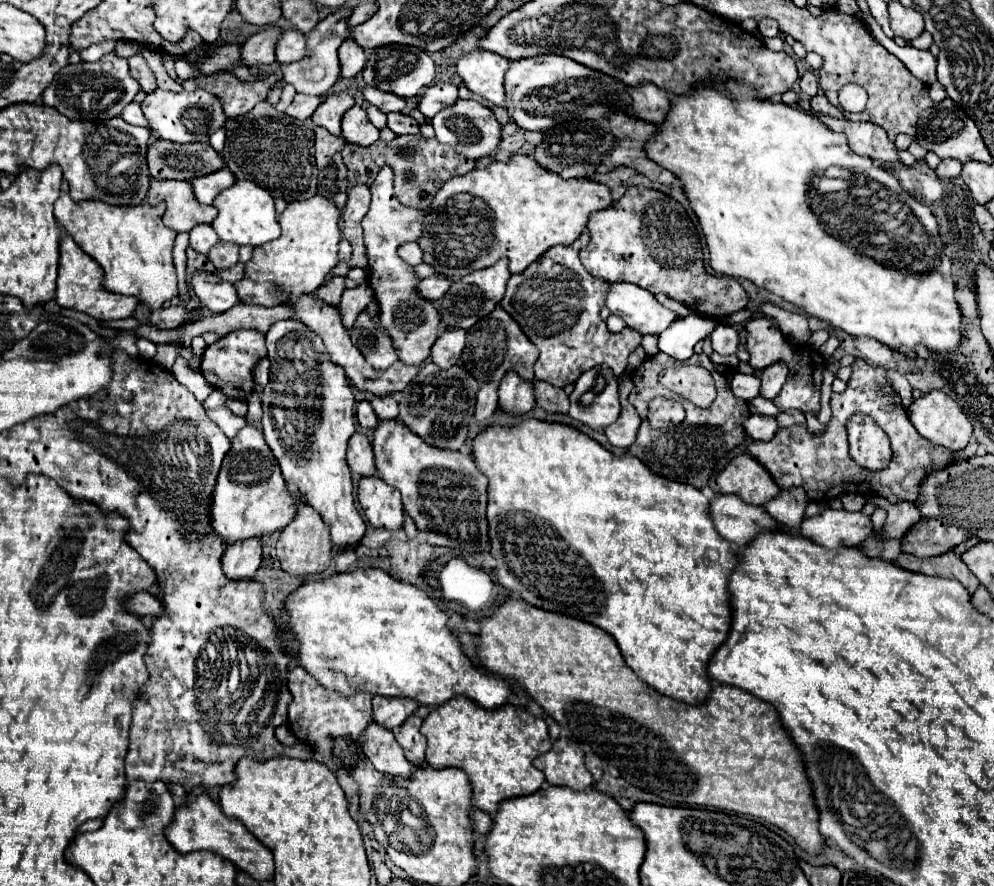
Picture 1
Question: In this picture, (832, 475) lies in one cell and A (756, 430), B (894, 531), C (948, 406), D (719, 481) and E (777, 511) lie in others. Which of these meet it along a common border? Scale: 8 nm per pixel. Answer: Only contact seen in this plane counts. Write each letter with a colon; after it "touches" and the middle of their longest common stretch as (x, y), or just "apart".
A: touches (766, 441)
B: touches (889, 501)
C: touches (925, 437)
D: touches (764, 468)
E: touches (799, 487)

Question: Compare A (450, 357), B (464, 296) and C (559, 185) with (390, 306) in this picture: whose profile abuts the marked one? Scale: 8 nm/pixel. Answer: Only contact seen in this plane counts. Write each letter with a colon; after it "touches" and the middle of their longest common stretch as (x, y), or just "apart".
A: touches (433, 344)
B: touches (439, 316)
C: touches (422, 227)

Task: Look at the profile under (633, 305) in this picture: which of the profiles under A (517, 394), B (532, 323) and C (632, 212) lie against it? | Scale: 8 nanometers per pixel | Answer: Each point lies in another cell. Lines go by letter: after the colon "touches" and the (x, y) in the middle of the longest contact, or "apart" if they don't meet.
A: apart
B: touches (635, 330)
C: touches (635, 285)

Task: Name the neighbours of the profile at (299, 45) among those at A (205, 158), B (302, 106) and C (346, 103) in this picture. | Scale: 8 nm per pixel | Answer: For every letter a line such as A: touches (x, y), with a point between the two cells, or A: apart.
A: apart
B: apart
C: apart

